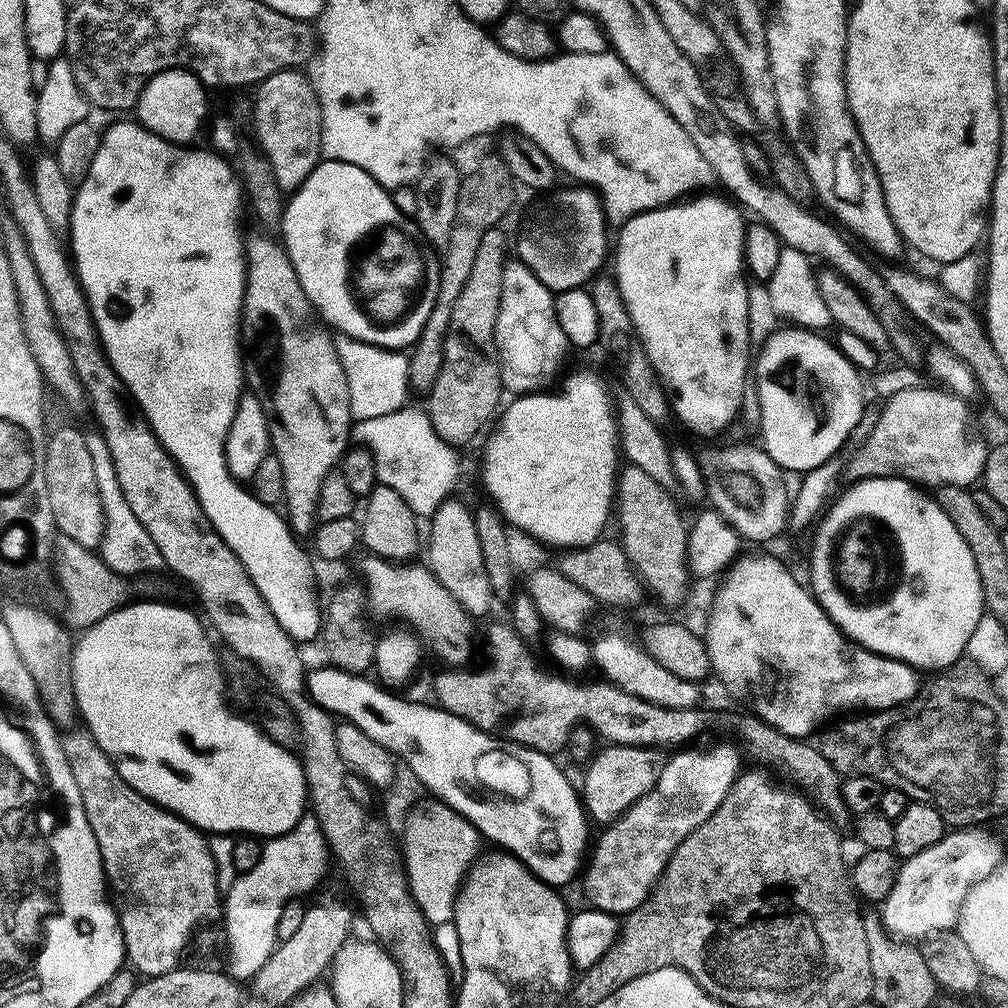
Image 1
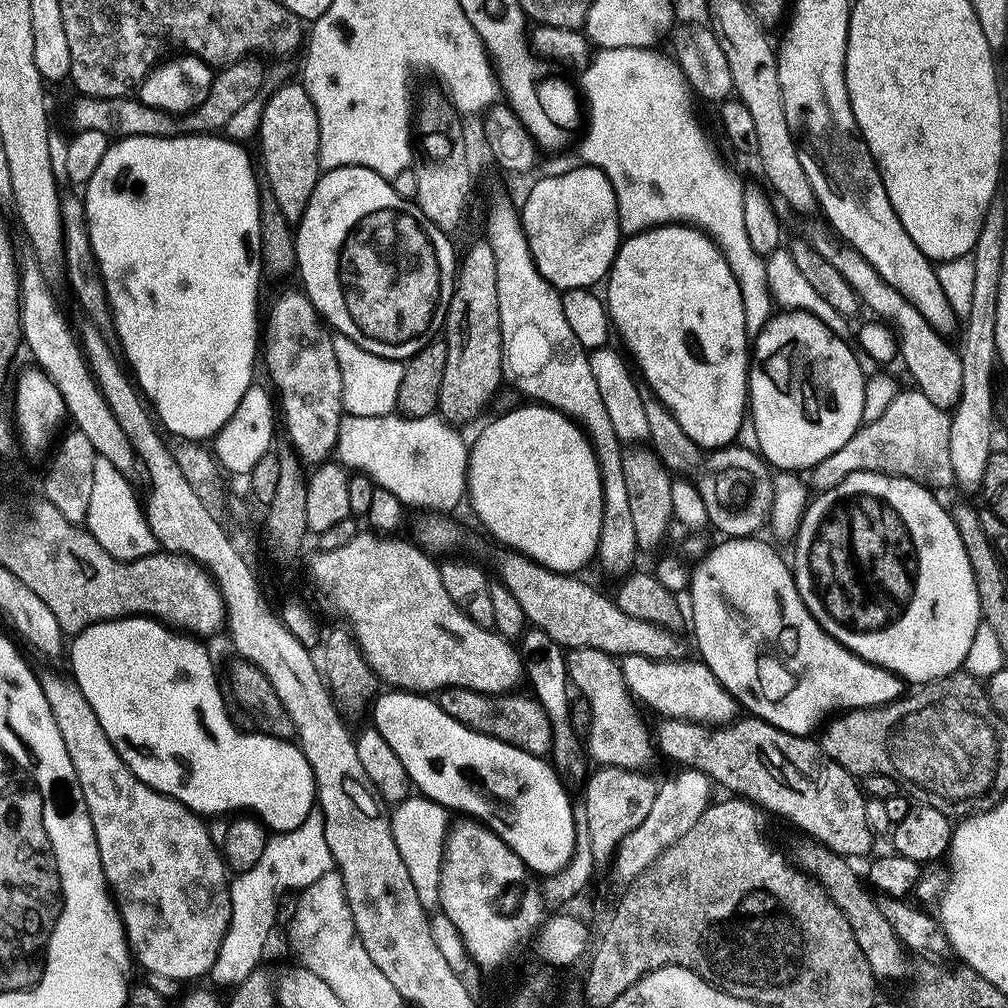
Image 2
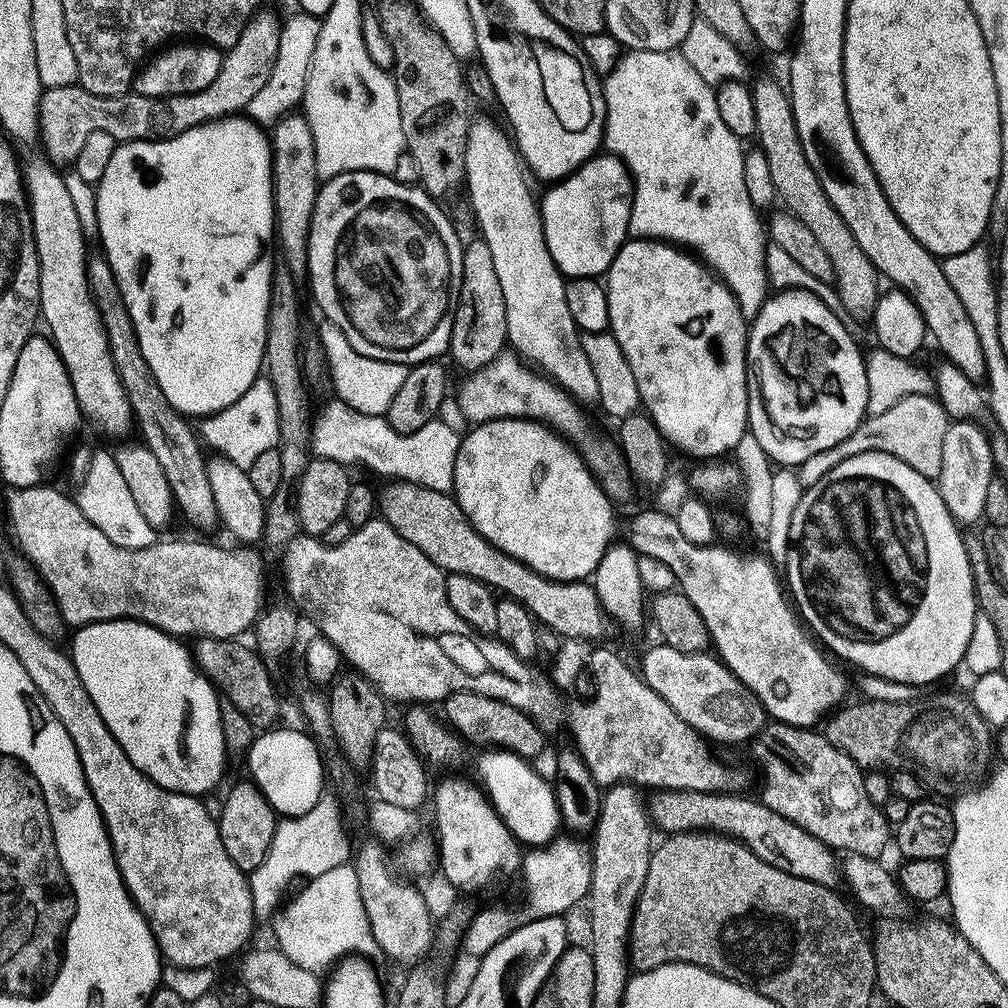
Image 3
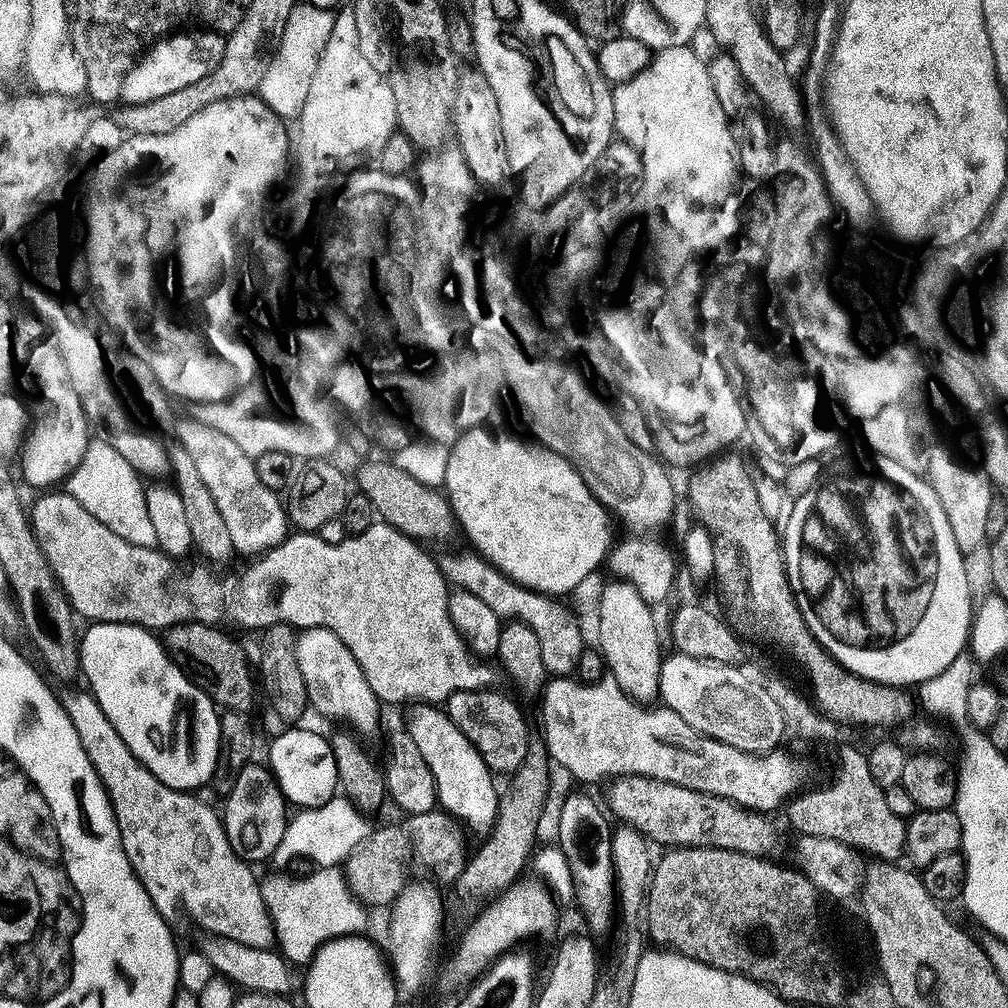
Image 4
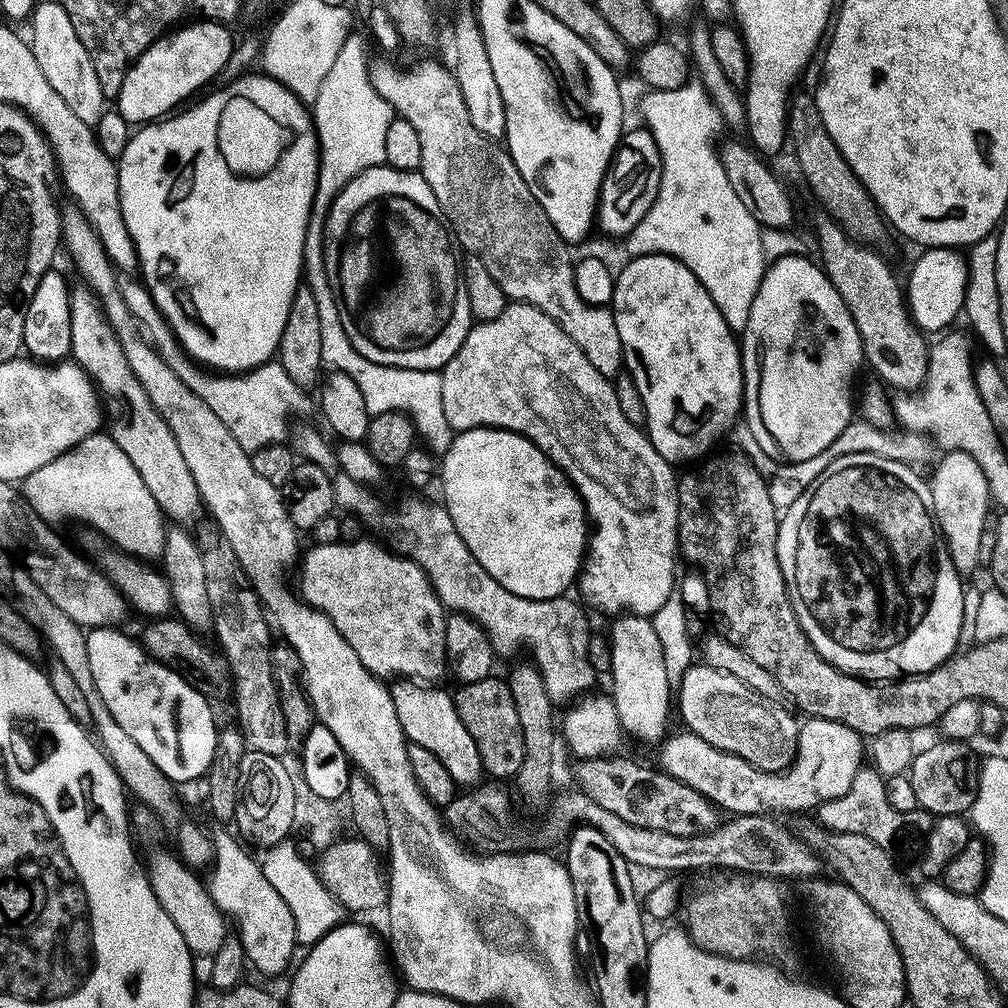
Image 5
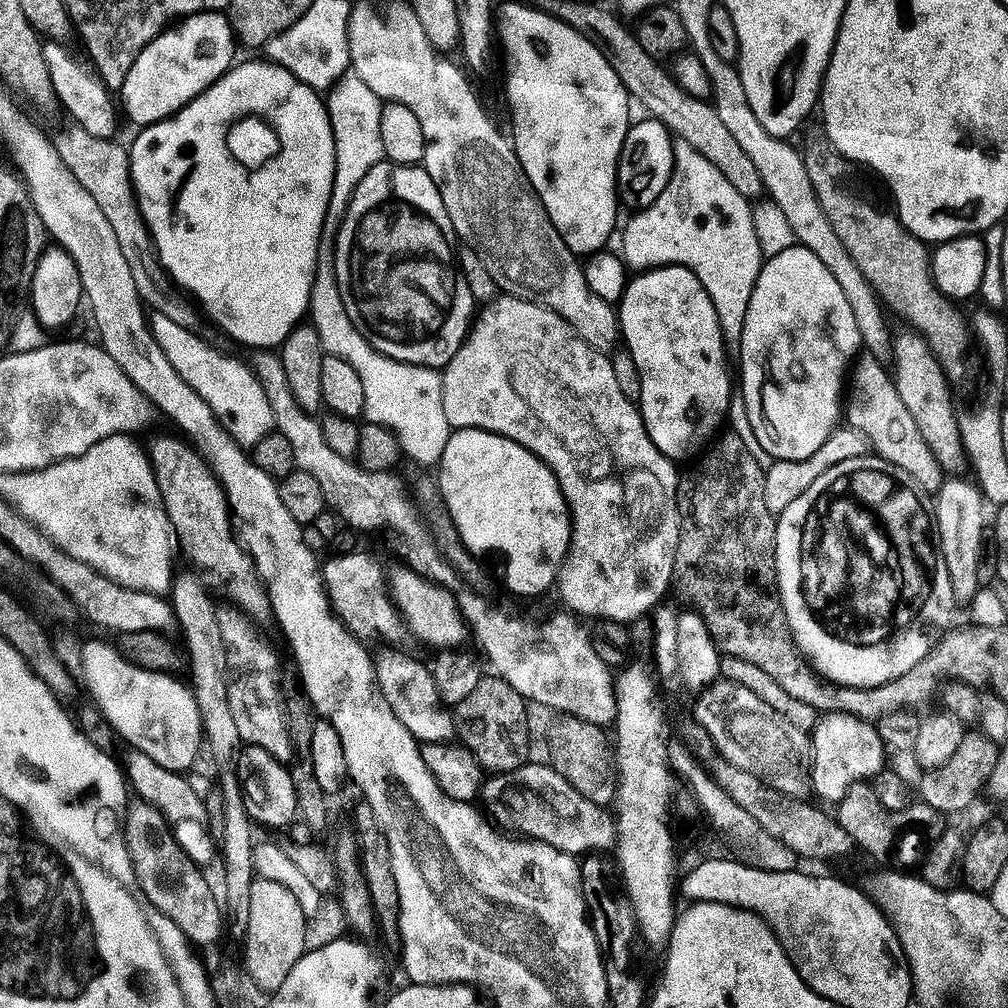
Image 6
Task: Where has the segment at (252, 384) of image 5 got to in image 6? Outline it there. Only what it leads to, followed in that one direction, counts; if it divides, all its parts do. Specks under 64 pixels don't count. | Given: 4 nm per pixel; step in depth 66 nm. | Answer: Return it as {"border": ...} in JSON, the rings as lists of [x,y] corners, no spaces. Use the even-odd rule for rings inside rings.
{"border":[[[161,312],[151,313],[150,327],[174,370],[209,404],[212,413],[226,422],[229,435],[241,448],[250,450],[270,435],[274,430],[274,410],[270,410],[270,398],[266,398],[259,375],[249,365],[248,369],[240,361],[215,352],[206,341],[188,332],[192,330],[166,318]]]}

